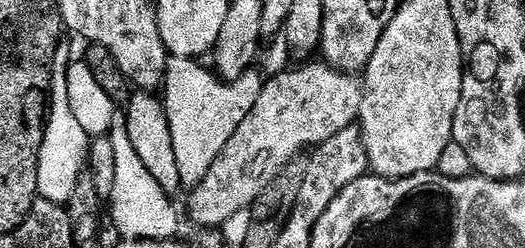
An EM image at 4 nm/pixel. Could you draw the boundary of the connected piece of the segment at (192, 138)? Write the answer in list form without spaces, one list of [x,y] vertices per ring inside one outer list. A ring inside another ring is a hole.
[[[169,56],[165,61],[163,103],[171,126],[171,146],[175,146],[175,162],[179,162],[182,189],[192,190],[207,178],[207,170],[215,166],[215,158],[223,154],[223,146],[231,142],[231,134],[259,102],[263,83],[260,71],[250,70],[238,80],[224,81],[216,71],[204,68],[200,59]]]

